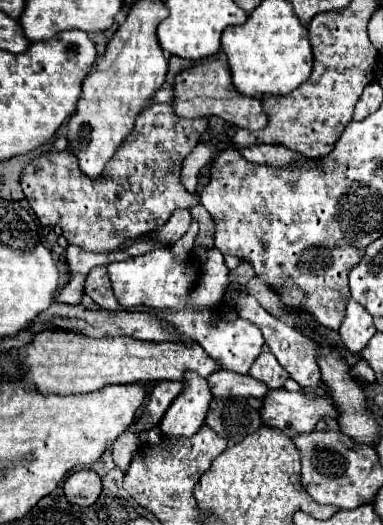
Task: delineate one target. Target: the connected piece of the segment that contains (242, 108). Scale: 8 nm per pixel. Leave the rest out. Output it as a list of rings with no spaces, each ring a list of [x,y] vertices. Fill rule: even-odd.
[[[215,59],[193,65],[175,77],[173,107],[175,107],[175,113],[179,117],[185,117],[185,119],[217,115],[217,117],[221,117],[221,119],[237,125],[237,127],[245,127],[251,131],[267,127],[267,115],[261,107],[261,101],[255,97],[247,97],[247,95],[239,93],[231,83],[229,65],[223,61],[215,61]]]

